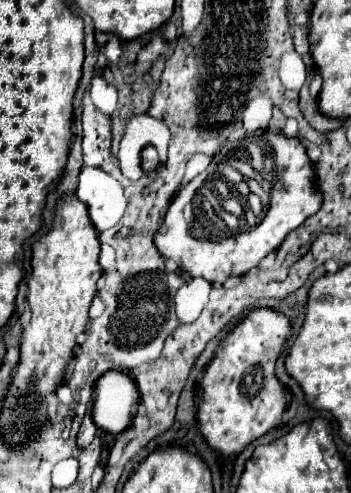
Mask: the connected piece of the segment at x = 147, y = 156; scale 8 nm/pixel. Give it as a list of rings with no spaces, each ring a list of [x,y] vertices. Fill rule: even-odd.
[[[152,146],[144,148],[144,152],[142,152],[142,170],[144,170],[146,174],[148,174],[148,172],[154,172],[154,170],[158,168],[158,164],[160,164],[160,158],[158,158],[156,148],[152,148]]]

